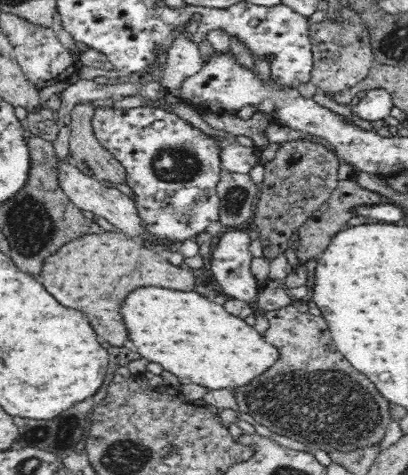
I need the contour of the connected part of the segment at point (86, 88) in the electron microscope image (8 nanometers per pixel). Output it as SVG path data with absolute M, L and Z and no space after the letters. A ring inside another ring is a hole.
M79 79L75 83L68 85L65 90L60 92L61 104L57 110L59 126L70 126L71 110L77 104L104 99L112 95L112 90L107 84L101 85L95 80Z

